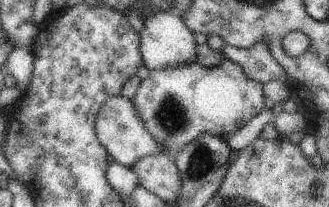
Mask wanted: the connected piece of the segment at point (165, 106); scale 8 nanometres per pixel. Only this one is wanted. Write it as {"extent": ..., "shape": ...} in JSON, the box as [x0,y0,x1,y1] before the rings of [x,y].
{"extent":[130,57,265,158],"shape":[[[224,57],[213,67],[203,67],[197,60],[193,60],[183,65],[149,71],[149,75],[140,81],[135,96],[130,100],[145,129],[169,157],[175,158],[188,143],[200,135],[209,134],[224,140],[235,135],[255,115],[263,111],[265,104],[262,87],[261,83],[251,79],[236,61],[228,57]]]}

